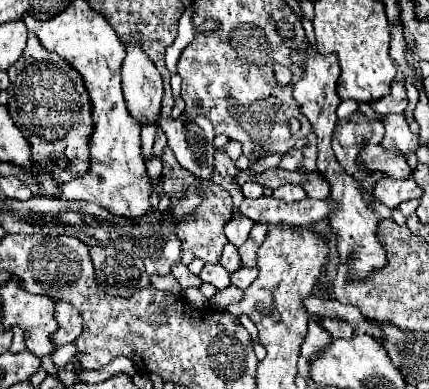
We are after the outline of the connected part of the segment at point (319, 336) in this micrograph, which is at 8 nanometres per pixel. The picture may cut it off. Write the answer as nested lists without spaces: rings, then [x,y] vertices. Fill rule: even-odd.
[[[311,322],[309,324],[309,332],[303,340],[303,346],[301,346],[301,356],[305,356],[309,362],[313,360],[311,356],[317,354],[317,352],[323,352],[323,348],[327,348],[327,344],[331,344],[331,336],[327,330],[323,330],[317,322]]]

